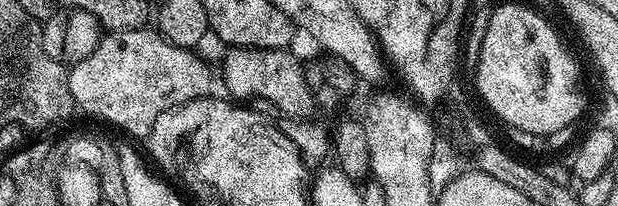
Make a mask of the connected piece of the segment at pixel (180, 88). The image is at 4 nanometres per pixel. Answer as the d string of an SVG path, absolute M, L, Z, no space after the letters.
M151 27L108 32L100 36L93 55L70 66L67 78L80 110L132 133L127 134L132 138L147 139L157 115L212 92L211 73L197 54L166 41L162 33Z

